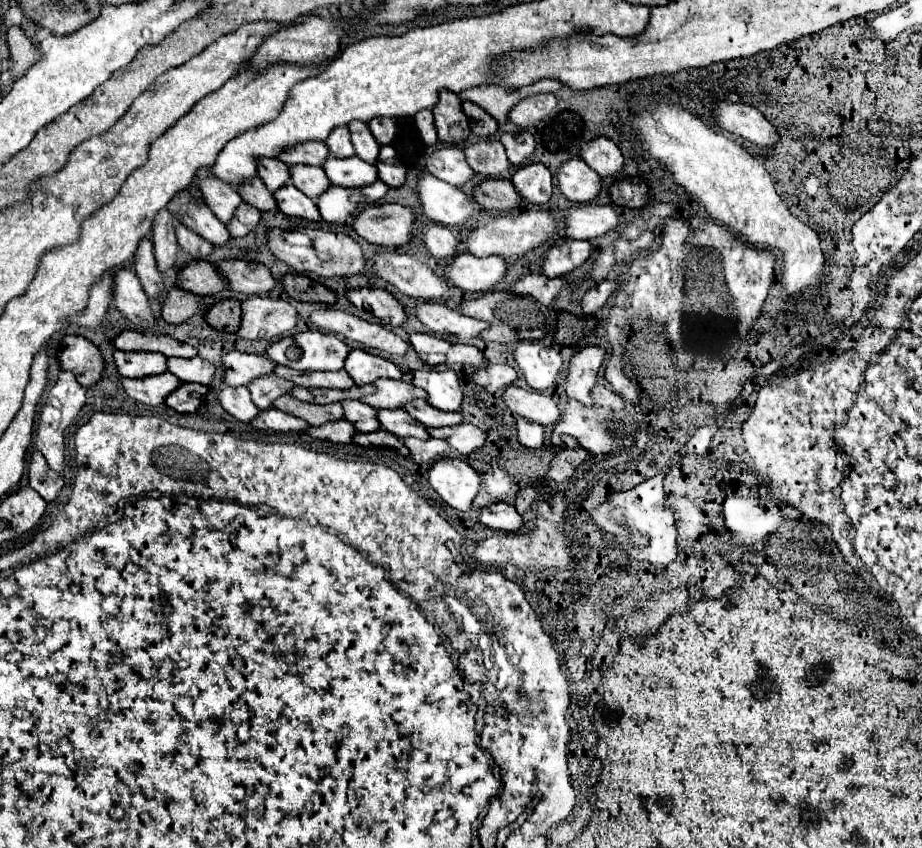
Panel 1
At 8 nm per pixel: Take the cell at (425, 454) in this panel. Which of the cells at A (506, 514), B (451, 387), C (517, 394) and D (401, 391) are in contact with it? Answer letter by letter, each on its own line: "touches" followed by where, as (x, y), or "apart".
A: apart
B: apart
C: apart
D: apart

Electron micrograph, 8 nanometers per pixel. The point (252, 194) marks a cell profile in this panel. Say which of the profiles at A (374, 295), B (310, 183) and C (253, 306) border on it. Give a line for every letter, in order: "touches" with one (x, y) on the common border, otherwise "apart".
A: apart
B: apart
C: apart

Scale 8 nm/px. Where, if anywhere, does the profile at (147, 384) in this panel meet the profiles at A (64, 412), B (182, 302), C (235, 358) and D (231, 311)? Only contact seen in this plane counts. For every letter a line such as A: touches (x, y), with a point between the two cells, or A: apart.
A: apart
B: apart
C: apart
D: apart

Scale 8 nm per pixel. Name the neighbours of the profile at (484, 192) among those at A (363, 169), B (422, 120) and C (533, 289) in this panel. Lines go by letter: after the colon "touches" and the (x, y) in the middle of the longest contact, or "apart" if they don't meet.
A: apart
B: apart
C: apart

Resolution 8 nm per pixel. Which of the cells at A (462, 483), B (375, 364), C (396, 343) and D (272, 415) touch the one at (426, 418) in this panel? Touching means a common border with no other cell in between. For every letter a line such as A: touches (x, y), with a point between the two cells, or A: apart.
A: apart
B: apart
C: apart
D: apart

